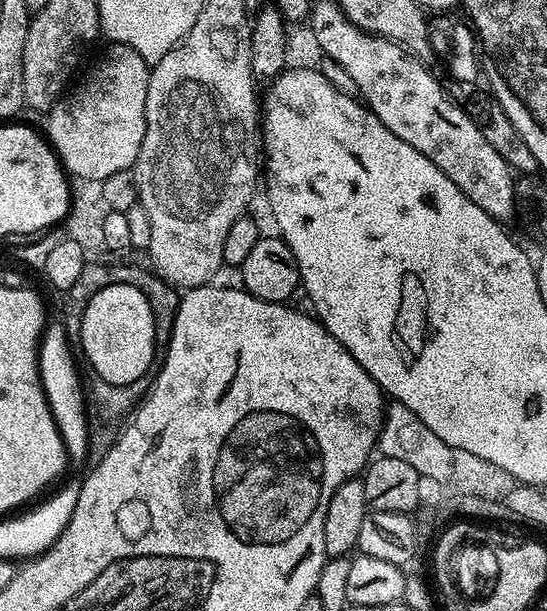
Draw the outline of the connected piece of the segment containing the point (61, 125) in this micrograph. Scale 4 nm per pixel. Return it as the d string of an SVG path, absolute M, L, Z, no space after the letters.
M114 43L111 48L91 69L90 76L74 92L71 90L63 94L45 116L48 142L63 168L73 178L103 180L112 177L112 173L131 170L144 141L144 105L148 97L151 64L146 63L144 57L136 53L136 49L126 46L125 43Z

